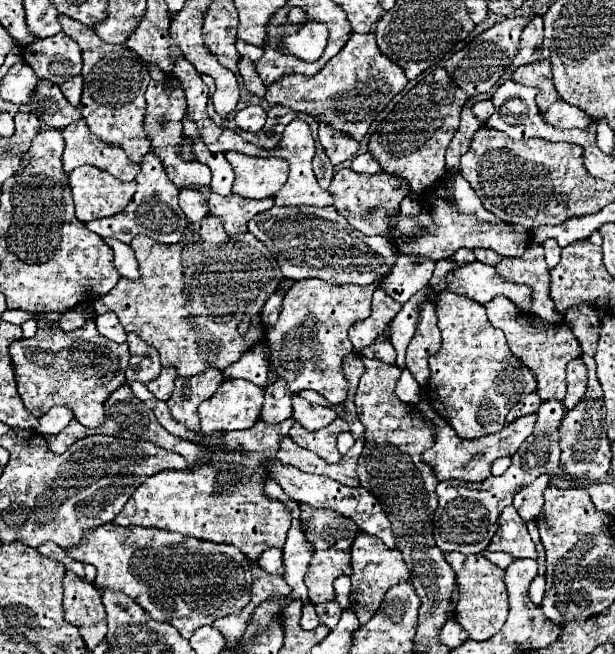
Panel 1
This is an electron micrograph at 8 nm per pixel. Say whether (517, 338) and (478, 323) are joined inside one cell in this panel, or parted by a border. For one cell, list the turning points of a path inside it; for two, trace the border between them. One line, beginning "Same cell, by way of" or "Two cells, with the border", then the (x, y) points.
Two cells, with the border (484, 304), (490, 323), (504, 332), (510, 346), (510, 351), (518, 359), (521, 359), (536, 376), (537, 392)

